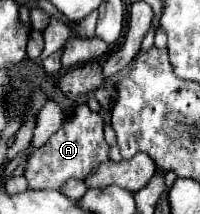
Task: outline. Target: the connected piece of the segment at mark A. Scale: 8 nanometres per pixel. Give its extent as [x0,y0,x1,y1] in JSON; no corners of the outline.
[24,105,108,189]

